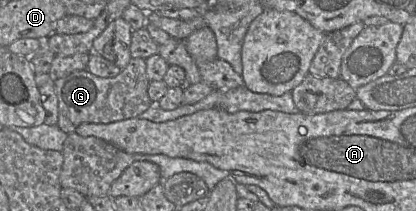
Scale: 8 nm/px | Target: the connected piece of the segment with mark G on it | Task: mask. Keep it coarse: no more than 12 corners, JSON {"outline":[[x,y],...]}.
{"outline":[[146,59],[114,78],[55,80],[57,126],[136,118],[152,104]]}

